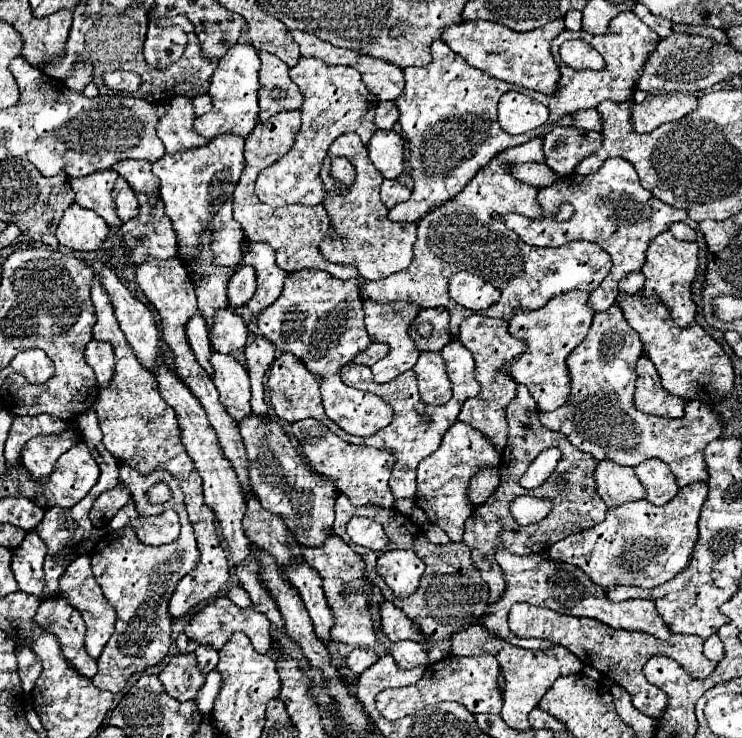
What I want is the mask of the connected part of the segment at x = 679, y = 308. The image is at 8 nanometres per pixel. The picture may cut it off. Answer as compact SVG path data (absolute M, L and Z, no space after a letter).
M670 232L658 234L646 252L646 264L642 266L642 274L646 276L644 284L644 294L646 296L658 296L666 302L666 306L672 312L672 318L678 326L692 324L696 318L696 306L692 302L692 282L696 278L696 268L698 268L698 246L696 242L684 242L674 238Z

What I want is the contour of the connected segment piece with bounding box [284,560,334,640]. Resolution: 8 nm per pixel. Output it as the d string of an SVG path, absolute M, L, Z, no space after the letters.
M302 560L300 564L292 564L284 570L284 576L288 582L300 592L300 598L304 606L308 608L308 614L314 622L314 632L320 640L330 640L330 626L334 626L334 614L326 604L322 580L318 572Z

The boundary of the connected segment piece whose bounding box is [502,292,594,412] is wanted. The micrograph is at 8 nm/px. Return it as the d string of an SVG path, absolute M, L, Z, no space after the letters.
M572 292L558 298L552 298L542 310L526 312L518 310L518 314L510 320L510 334L526 342L526 350L512 360L510 364L502 366L502 372L508 374L514 382L526 384L528 392L536 400L538 410L552 412L566 402L570 396L570 378L566 370L568 354L586 338L590 322L594 318L594 310L588 304L588 296L584 292Z

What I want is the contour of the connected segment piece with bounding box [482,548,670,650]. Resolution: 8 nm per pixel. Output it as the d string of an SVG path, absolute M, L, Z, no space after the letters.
M498 548L498 552L496 552L496 562L502 568L506 590L498 602L488 606L482 622L490 634L508 640L516 648L540 650L540 648L550 648L554 644L550 644L546 640L536 640L536 638L528 640L528 638L518 638L518 636L510 634L508 610L514 602L528 602L532 606L550 608L550 610L560 612L560 614L572 614L574 612L574 616L590 616L590 618L610 626L610 628L646 632L646 634L656 636L656 638L668 638L670 636L670 630L666 630L666 626L662 626L662 620L658 618L658 614L654 610L654 602L650 602L650 600L626 600L626 602L614 604L606 598L606 594L602 592L600 586L594 586L594 582L590 582L590 578L586 578L586 574L578 566L564 564L564 562L552 564L552 562L544 560L540 554L514 556L502 548Z

